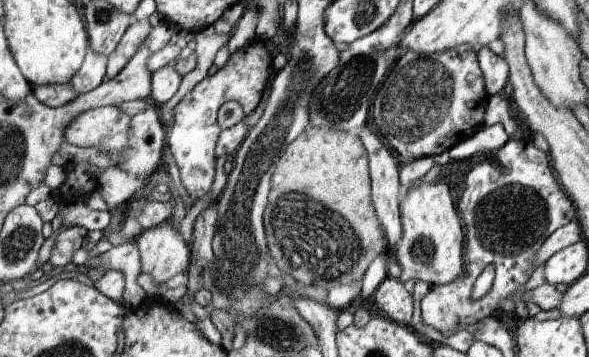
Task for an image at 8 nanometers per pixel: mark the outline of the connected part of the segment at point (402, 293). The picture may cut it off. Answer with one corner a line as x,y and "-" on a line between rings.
390,275
375,291
374,303
385,317
394,320
396,323
408,325
412,319
414,309
412,295
399,279

